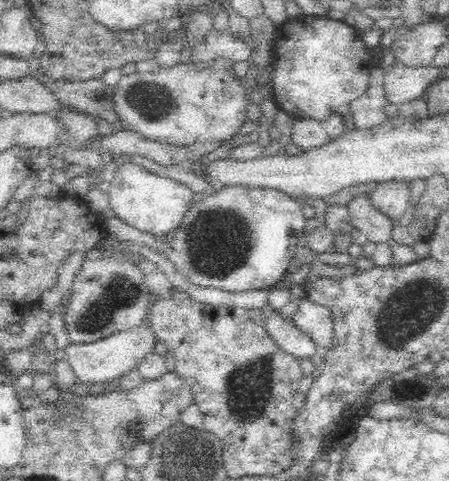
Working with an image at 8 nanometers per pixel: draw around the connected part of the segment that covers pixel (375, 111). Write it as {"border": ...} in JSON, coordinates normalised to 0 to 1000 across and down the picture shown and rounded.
{"border":[[[829,139],[817,185],[780,214],[773,243],[793,268],[833,266],[862,243],[855,227],[855,148],[851,139]]]}

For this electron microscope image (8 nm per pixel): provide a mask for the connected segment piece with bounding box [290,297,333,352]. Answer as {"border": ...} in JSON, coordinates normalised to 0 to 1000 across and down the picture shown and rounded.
{"border":[[[679,617],[659,630],[664,644],[655,657],[646,657],[648,667],[664,686],[690,696],[717,732],[739,715],[742,665],[735,647]]]}

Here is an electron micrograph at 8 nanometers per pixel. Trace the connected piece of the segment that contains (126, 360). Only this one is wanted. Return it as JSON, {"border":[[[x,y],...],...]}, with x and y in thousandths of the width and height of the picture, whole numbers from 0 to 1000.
{"border":[[[318,667],[310,676],[247,690],[241,699],[198,713],[165,715],[158,711],[145,719],[138,738],[154,765],[160,767],[171,798],[241,796],[276,782],[278,773],[303,767],[307,755],[321,748],[332,732],[339,732],[343,715],[352,709],[347,699],[350,692],[341,688],[341,682],[325,667]]]}

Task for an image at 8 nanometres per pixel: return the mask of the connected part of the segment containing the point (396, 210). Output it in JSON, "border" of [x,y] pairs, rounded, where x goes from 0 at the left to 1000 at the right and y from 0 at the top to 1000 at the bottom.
{"border":[[[909,376],[842,380],[822,401],[824,424],[873,457],[886,457],[913,428]]]}

